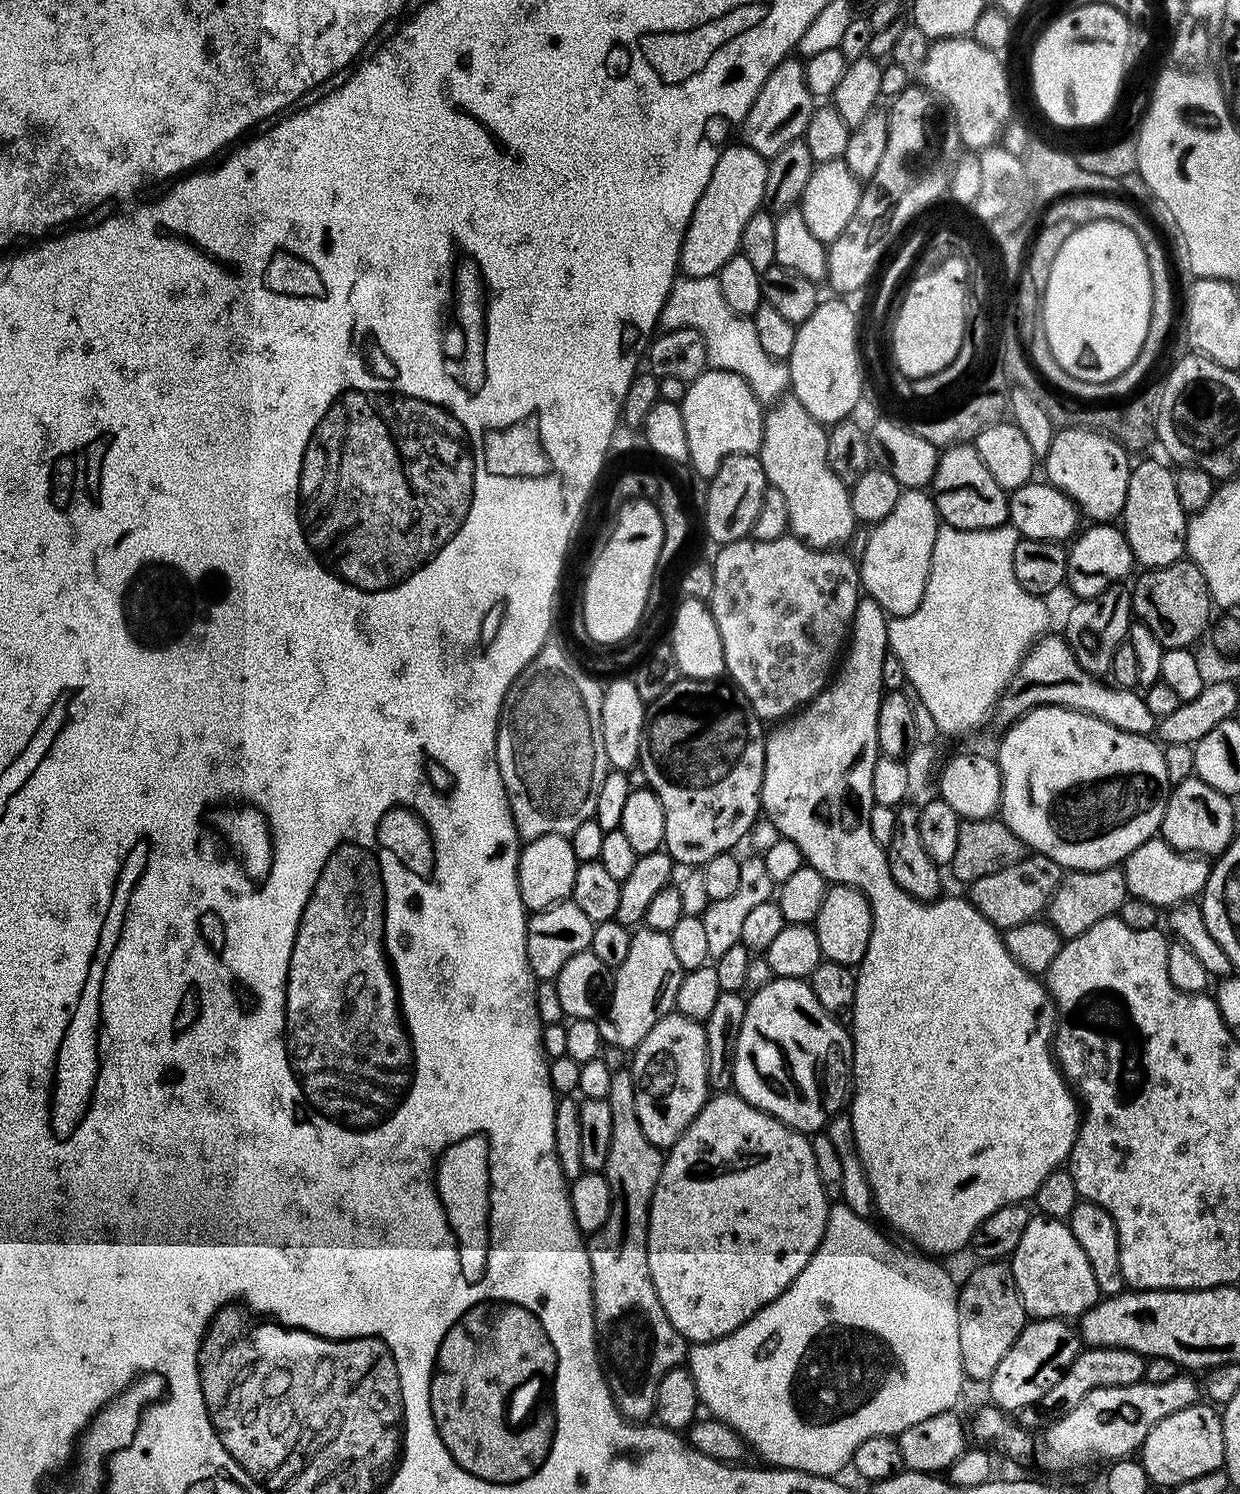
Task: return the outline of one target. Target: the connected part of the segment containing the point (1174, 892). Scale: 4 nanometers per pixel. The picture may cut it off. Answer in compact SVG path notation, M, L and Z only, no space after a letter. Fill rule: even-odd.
M1153 838L1142 842L1138 850L1134 850L1126 857L1122 862L1122 871L1129 896L1142 898L1156 905L1157 909L1164 910L1169 906L1183 904L1199 897L1208 881L1210 864L1207 859L1195 854L1171 848L1163 838Z

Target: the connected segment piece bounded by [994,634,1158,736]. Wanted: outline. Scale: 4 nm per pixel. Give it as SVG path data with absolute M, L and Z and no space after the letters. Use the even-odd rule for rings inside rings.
M1045 634L1028 649L1024 661L1016 667L1016 674L1001 693L994 707L994 720L1000 726L1016 723L1032 708L1044 708L1053 704L1059 708L1071 708L1073 712L1085 712L1105 720L1123 732L1148 736L1155 733L1158 718L1150 714L1143 695L1131 688L1118 688L1105 682L1099 675L1092 675L1079 665L1071 646L1060 634Z

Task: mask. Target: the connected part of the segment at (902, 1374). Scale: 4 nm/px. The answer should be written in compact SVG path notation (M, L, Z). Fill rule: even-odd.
M836 1202L828 1209L828 1221L826 1222L826 1230L824 1236L820 1240L820 1245L816 1247L816 1252L810 1258L810 1262L806 1262L806 1266L799 1274L796 1275L795 1280L792 1281L791 1286L771 1300L762 1310L758 1310L753 1314L748 1321L742 1326L735 1328L729 1336L722 1337L721 1340L711 1340L705 1344L692 1344L690 1351L686 1356L686 1367L691 1372L696 1389L700 1395L700 1403L706 1409L709 1408L711 1415L715 1419L721 1420L722 1423L728 1424L744 1441L749 1449L752 1448L761 1456L765 1465L774 1468L789 1468L795 1472L809 1472L811 1476L827 1476L829 1478L835 1477L836 1472L840 1472L843 1468L847 1469L852 1462L852 1455L854 1450L858 1450L858 1446L862 1446L862 1442L866 1442L866 1438L874 1438L875 1436L894 1436L899 1437L900 1433L905 1432L910 1426L918 1426L918 1422L926 1422L926 1418L934 1418L943 1412L953 1411L957 1406L956 1403L960 1400L960 1391L966 1385L966 1377L964 1374L964 1367L962 1366L962 1358L960 1357L960 1347L958 1346L958 1306L956 1301L958 1299L958 1284L957 1281L952 1281L942 1269L939 1268L939 1263L928 1262L932 1264L924 1264L921 1268L915 1268L912 1264L904 1264L904 1252L900 1248L895 1248L878 1229L872 1224L867 1224L869 1221L864 1219L854 1210L850 1210L843 1202Z

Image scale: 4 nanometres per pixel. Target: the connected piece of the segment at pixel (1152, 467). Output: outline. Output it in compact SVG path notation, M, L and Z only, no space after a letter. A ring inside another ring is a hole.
M1144 460L1140 465L1135 465L1126 490L1122 513L1124 536L1130 542L1133 561L1144 570L1170 566L1186 556L1189 517L1182 510L1182 502L1178 502L1173 469L1168 469L1169 465L1164 464L1156 460Z

